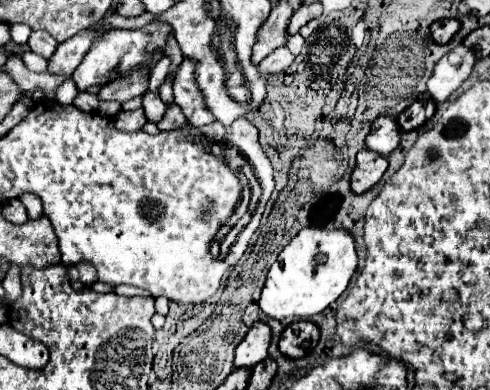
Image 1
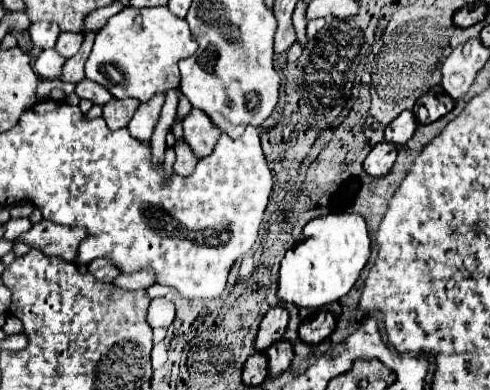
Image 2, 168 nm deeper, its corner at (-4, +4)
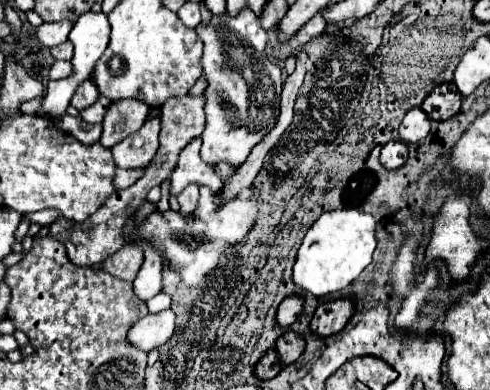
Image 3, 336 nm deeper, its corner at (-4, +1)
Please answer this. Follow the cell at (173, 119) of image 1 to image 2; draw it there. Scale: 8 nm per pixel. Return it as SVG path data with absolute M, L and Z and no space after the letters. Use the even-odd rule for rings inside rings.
M183 138L176 142L174 150L176 152L174 171L181 176L189 176L194 171L198 159Z

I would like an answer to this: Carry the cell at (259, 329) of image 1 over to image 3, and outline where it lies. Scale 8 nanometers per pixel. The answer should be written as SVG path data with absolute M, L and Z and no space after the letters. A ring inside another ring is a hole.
M288 295L278 307L278 315L276 315L278 325L280 327L292 325L294 319L298 317L298 313L302 313L302 307L304 307L304 299L300 295Z

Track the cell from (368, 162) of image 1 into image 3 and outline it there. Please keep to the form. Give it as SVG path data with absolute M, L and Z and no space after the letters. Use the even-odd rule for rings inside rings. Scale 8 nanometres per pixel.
M390 141L382 147L380 161L386 169L398 169L408 159L408 145L404 141Z

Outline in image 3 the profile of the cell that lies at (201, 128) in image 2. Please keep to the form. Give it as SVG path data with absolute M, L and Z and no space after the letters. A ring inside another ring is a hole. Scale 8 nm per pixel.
M192 139L192 143L188 143L188 147L184 147L184 151L180 153L176 171L170 177L170 197L178 197L190 183L206 185L212 191L222 189L222 181L216 171L208 167L200 157L200 139Z

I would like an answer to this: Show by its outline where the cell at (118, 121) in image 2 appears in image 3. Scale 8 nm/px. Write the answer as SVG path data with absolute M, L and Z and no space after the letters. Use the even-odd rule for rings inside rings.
M124 99L112 103L102 123L104 129L100 137L102 147L110 149L122 139L126 139L128 135L132 135L134 131L138 131L148 117L148 109L150 107L146 103L136 99Z

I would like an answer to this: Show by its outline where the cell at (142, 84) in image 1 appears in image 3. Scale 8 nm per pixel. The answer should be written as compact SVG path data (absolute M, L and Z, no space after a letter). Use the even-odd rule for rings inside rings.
M86 80L81 83L70 101L70 105L76 107L79 111L92 105L98 98L99 93L96 86L91 80Z

